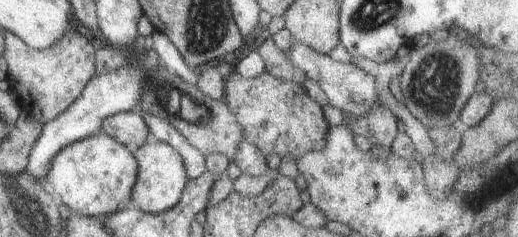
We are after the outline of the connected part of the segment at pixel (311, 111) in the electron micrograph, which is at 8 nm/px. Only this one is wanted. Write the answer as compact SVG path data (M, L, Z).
M235 71L225 83L225 94L223 100L241 124L245 140L257 147L263 155L277 154L281 158L292 156L299 159L308 152L322 151L326 147L330 124L325 120L322 106L309 96L303 84L275 78L267 72L257 75L257 78L246 79Z

